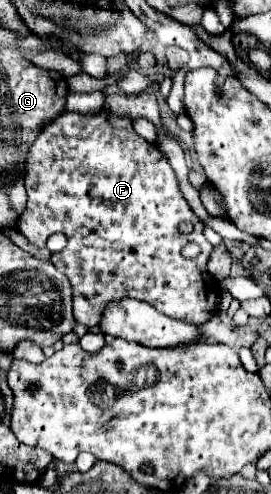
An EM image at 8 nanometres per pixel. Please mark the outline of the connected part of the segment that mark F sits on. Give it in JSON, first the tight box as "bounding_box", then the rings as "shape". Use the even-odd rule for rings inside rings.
{"bounding_box":[19,109,221,327],"shape":[[[101,109],[93,115],[67,113],[53,119],[29,151],[25,187],[29,201],[27,209],[21,213],[19,231],[29,239],[29,243],[43,247],[47,237],[53,233],[63,233],[67,237],[67,247],[61,253],[55,253],[51,261],[73,285],[73,315],[77,323],[97,327],[107,303],[121,301],[125,297],[147,301],[159,313],[195,325],[207,323],[217,313],[221,289],[207,271],[211,243],[203,237],[203,221],[185,201],[167,157],[155,143],[147,143],[133,131],[129,117]],[[181,221],[193,223],[195,229],[191,235],[181,235],[177,231]],[[189,241],[197,241],[201,245],[203,253],[195,259],[181,257],[181,247]]]}

